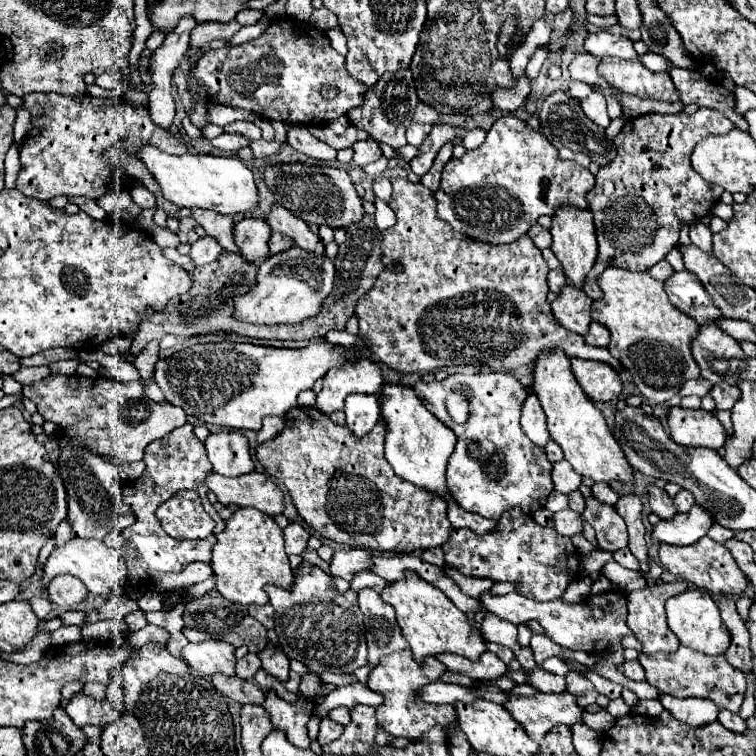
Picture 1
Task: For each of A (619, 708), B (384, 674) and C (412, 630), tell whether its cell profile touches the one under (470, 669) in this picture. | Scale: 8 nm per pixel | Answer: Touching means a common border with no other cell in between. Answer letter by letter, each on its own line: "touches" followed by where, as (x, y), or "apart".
A: apart
B: touches (442, 663)
C: touches (460, 655)

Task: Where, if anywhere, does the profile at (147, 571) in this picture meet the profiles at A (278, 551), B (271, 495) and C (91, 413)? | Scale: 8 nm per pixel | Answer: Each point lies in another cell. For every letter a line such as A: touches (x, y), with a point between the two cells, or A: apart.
A: touches (211, 549)
B: touches (205, 481)
C: touches (161, 438)

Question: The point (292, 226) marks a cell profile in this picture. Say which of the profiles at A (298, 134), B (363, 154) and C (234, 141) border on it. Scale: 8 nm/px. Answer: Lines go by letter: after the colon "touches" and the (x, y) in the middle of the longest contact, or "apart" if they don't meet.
A: apart
B: apart
C: apart

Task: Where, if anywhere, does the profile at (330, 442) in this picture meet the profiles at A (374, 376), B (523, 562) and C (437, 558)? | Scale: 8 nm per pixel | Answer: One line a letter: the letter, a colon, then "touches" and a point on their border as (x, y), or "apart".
A: touches (321, 411)
B: touches (448, 537)
C: touches (431, 547)

